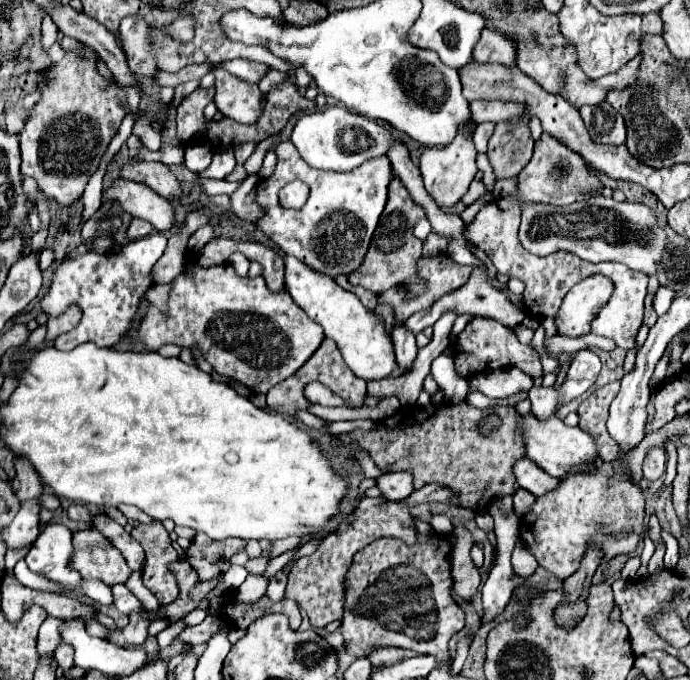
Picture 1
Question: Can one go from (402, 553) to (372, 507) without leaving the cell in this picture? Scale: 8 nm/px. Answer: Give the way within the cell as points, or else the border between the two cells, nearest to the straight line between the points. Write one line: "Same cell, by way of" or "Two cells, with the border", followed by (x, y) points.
Two cells, with the border (348, 570), (355, 553), (359, 549), (366, 547), (371, 541), (383, 537), (392, 537), (412, 545), (415, 544), (418, 533)

